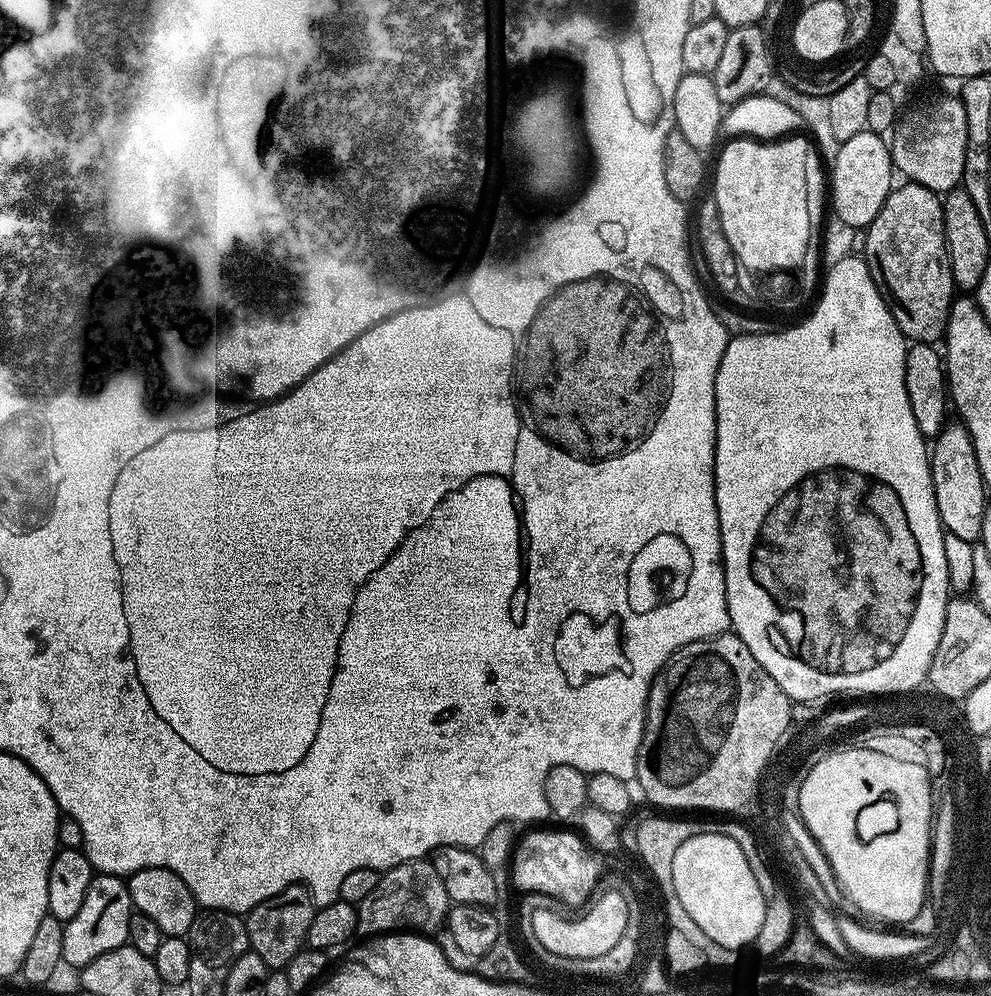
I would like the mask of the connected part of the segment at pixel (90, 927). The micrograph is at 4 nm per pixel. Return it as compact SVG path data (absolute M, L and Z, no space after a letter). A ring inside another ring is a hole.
M93 875L90 890L86 890L86 902L82 902L82 910L78 910L78 914L74 914L74 918L64 924L64 964L73 964L73 969L79 970L94 962L94 958L102 958L102 954L110 954L110 950L127 944L133 911L127 883L121 877Z

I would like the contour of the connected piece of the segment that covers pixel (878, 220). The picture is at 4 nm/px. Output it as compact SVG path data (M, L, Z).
M911 182L901 185L901 188L900 185L893 187L882 210L878 210L878 214L868 223L862 236L862 256L868 262L872 277L878 282L882 281L888 295L888 309L892 311L894 322L905 339L913 343L934 344L943 337L954 299L950 258L944 237L944 205L941 197L926 186Z

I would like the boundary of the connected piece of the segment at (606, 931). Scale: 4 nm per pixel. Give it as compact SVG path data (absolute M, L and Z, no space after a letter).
M618 891L602 892L581 911L585 911L581 916L559 916L555 907L534 910L530 914L534 937L550 954L561 955L562 958L586 959L606 954L626 930L627 908L625 899Z

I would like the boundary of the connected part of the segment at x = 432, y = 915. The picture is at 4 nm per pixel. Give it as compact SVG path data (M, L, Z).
M431 859L407 860L398 866L387 869L381 875L378 886L374 886L374 891L366 898L362 898L356 910L356 931L364 938L375 938L381 934L389 932L402 932L405 930L415 930L420 934L436 934L445 927L448 919L450 901L446 894L446 886L442 886L442 878L438 878L438 870L431 862Z

